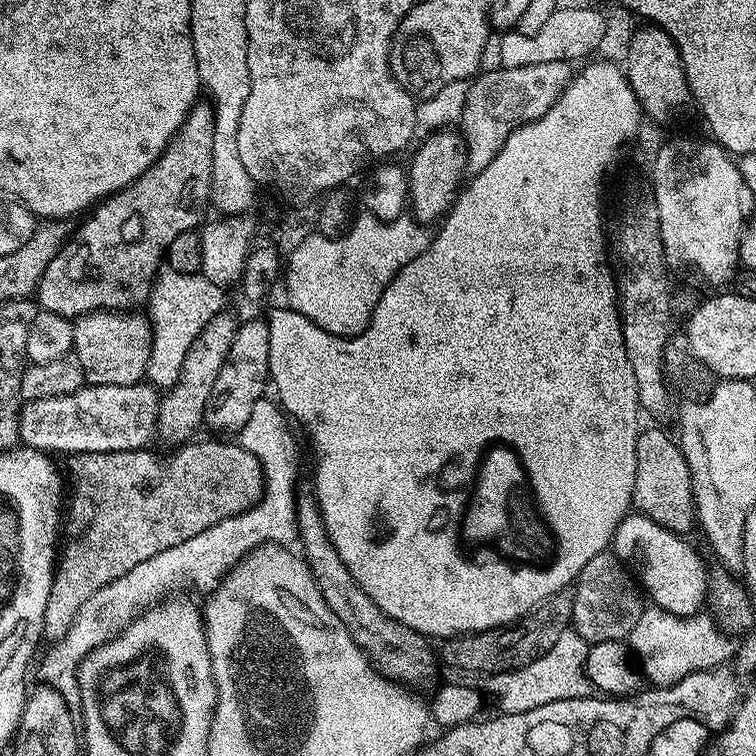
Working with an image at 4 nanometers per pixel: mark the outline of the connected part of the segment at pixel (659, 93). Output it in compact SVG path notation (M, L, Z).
M655 26L644 27L648 28L638 29L628 44L628 85L634 90L645 117L653 116L656 120L664 120L667 116L674 115L684 103L689 103L686 70L682 66L678 46L670 38L670 34Z

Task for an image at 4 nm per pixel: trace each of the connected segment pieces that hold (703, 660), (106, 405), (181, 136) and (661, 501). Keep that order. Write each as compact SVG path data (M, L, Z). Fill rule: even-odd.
M653 604L641 609L628 635L629 649L643 677L655 687L668 687L686 674L711 671L727 663L736 652L731 640L727 633L720 631L709 613L681 617Z
M151 383L134 384L88 384L65 396L46 396L27 401L19 409L20 440L27 447L37 448L40 452L75 454L77 452L125 452L135 448L143 449L157 435L156 419L159 414L161 393Z
M198 102L188 111L188 116L164 148L164 153L133 184L127 184L99 201L83 217L85 220L77 226L76 233L73 236L71 233L60 245L36 285L34 296L40 299L39 307L59 316L79 318L88 312L128 310L140 306L140 303L143 305L149 299L152 283L161 269L170 242L174 242L178 234L193 231L205 219L204 207L209 207L212 195L210 166L213 154L214 110L211 103Z
M645 427L636 439L636 473L632 508L650 517L671 532L688 534L697 523L696 503L692 497L692 479L679 443L660 428Z

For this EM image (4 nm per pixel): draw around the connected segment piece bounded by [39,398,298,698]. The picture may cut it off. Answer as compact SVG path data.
M261 398L254 402L250 418L238 429L238 442L243 448L250 450L254 458L258 458L258 462L264 466L264 488L260 499L244 512L211 524L194 538L170 550L162 550L162 554L154 554L154 558L134 566L134 570L122 574L114 582L102 586L102 590L98 590L90 598L86 598L70 630L66 630L63 638L49 647L52 649L44 657L39 657L39 679L43 683L58 690L65 698L75 697L78 692L76 659L109 643L118 630L127 628L136 619L141 610L147 610L153 604L161 603L165 598L179 593L176 591L183 584L193 584L194 587L201 588L204 594L211 593L224 579L224 575L250 549L259 544L292 542L297 539L296 440L292 437L288 424L290 425L289 417L275 399Z

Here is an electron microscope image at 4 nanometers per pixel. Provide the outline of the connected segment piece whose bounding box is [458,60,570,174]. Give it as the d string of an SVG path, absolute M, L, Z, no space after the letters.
M569 61L538 62L537 65L481 71L469 83L465 105L458 119L464 137L466 168L469 173L481 172L493 160L506 138L525 120L536 120L560 97L570 79Z

